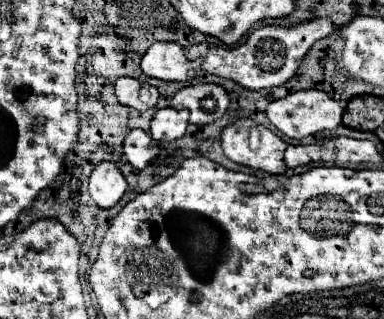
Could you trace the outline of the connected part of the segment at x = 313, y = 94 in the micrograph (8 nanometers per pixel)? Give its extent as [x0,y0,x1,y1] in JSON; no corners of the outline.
[267,90,343,138]

